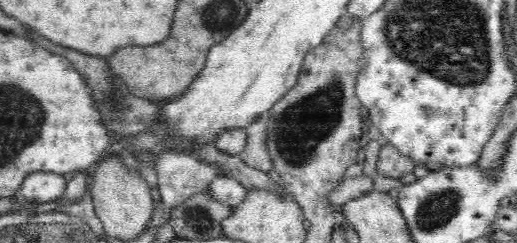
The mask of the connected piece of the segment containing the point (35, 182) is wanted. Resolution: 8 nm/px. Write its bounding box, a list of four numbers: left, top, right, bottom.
[18,171,67,203]

